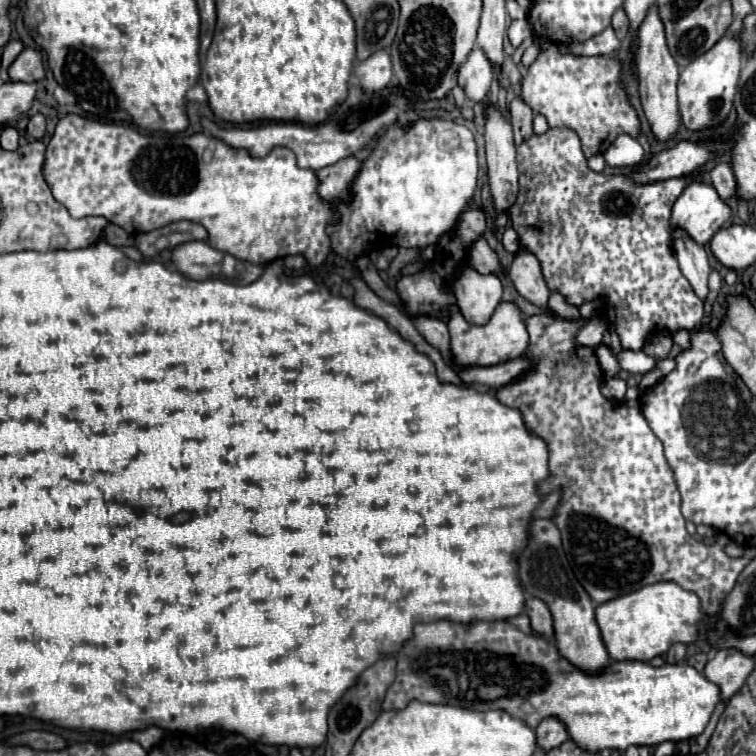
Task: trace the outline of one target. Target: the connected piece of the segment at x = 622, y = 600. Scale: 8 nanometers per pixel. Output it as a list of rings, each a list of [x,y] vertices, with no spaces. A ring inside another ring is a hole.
[[[673,581],[645,585],[633,593],[597,605],[597,623],[613,661],[651,661],[667,653],[673,643],[693,643],[703,623],[701,601]]]

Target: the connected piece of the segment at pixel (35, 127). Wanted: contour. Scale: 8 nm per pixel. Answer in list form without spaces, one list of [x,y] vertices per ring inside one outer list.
[[[37,113],[37,115],[33,115],[33,117],[29,119],[27,135],[29,135],[31,139],[41,139],[41,137],[45,135],[45,117],[43,117],[41,113]]]

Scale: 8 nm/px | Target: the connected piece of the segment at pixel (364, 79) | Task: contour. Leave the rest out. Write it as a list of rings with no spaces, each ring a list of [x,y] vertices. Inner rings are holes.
[[[377,51],[377,55],[369,55],[365,61],[355,63],[355,75],[361,81],[361,87],[365,91],[379,91],[387,87],[393,75],[391,57],[387,51]]]

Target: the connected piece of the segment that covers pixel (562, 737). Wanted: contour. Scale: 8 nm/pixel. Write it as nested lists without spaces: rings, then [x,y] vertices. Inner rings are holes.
[[[545,717],[537,725],[537,743],[545,751],[549,751],[553,747],[559,747],[567,739],[569,739],[569,733],[567,733],[565,725],[557,717]]]

